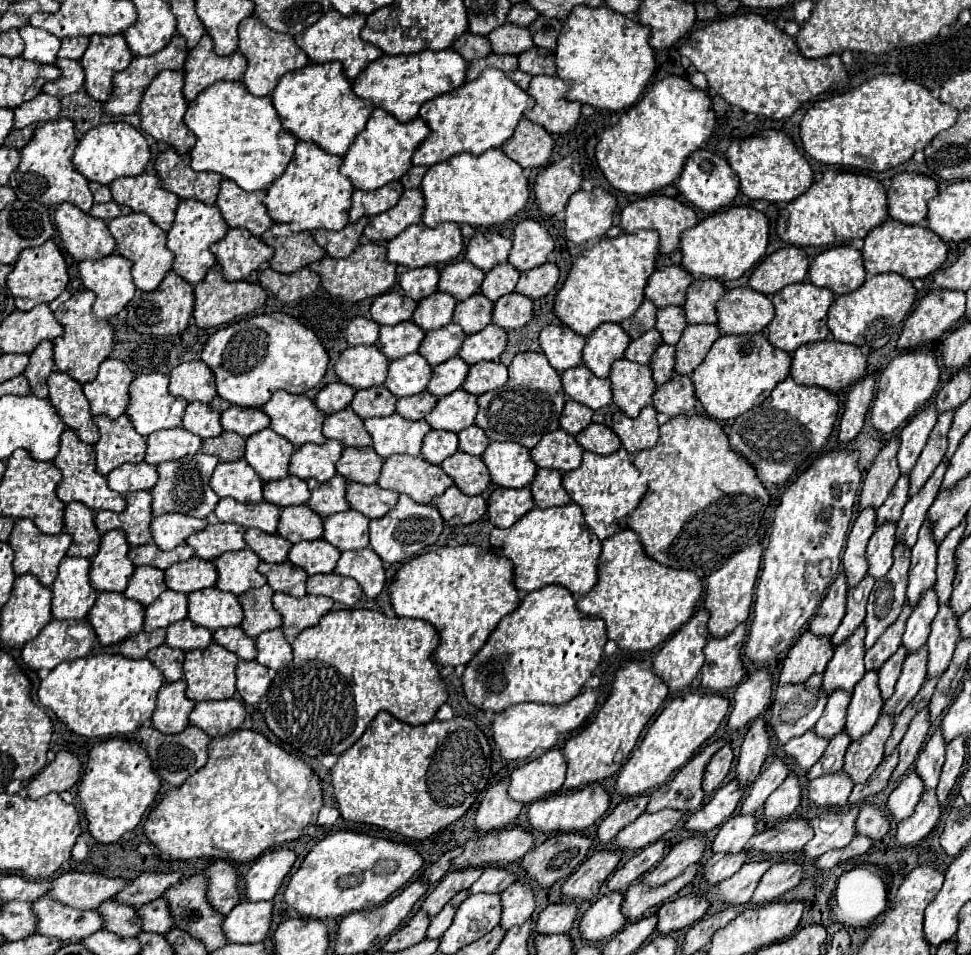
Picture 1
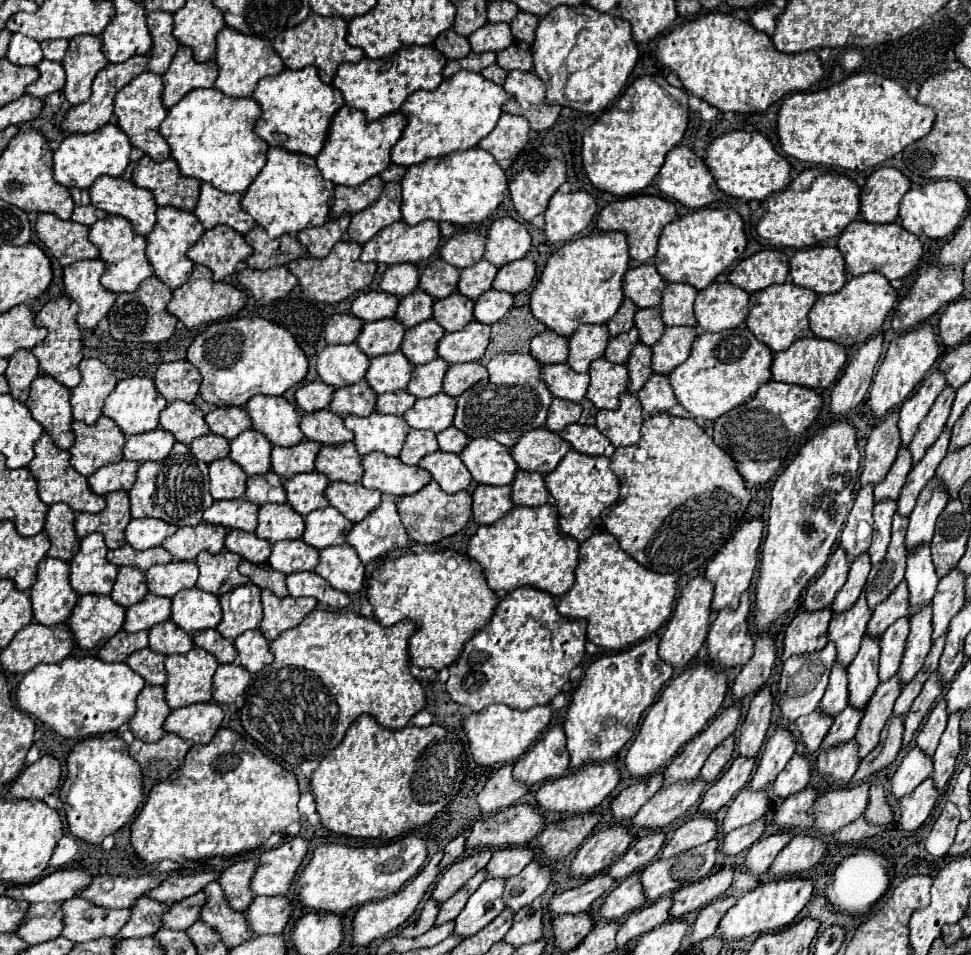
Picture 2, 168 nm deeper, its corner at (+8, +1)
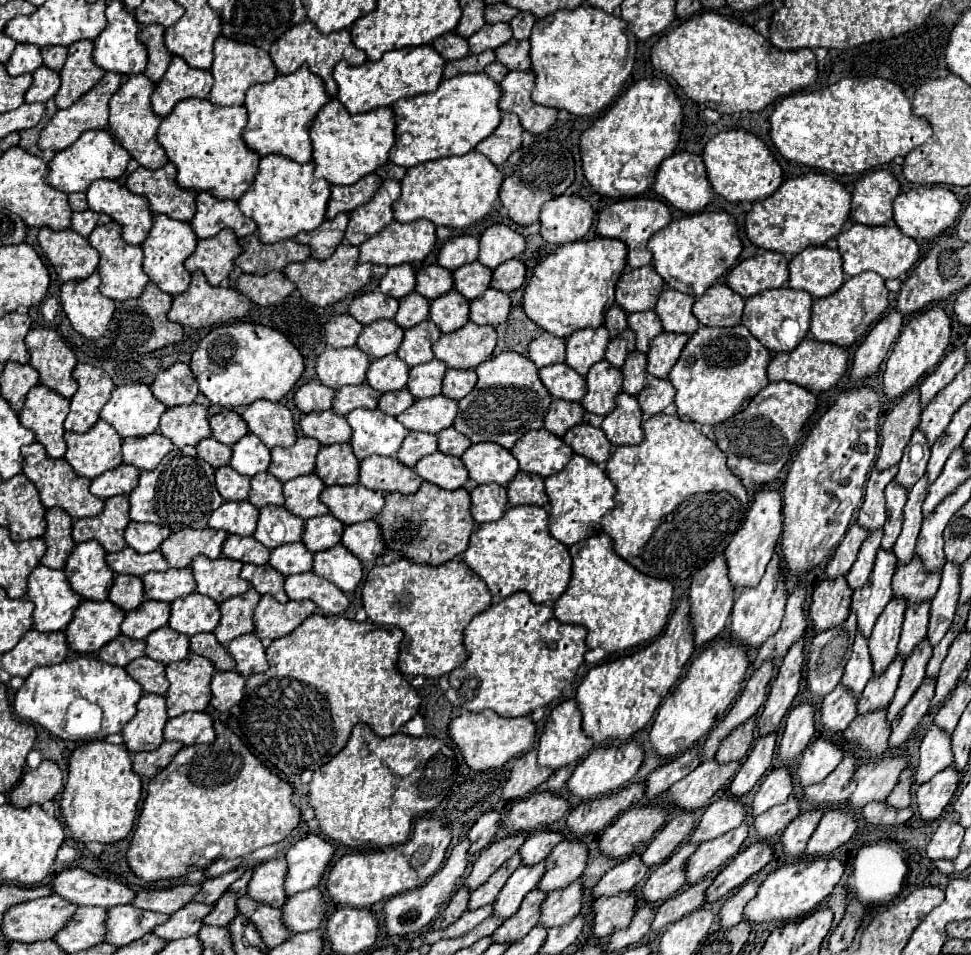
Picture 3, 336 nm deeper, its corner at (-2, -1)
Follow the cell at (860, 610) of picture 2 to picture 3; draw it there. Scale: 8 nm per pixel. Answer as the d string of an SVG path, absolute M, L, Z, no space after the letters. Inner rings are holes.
M879 550L871 580L863 588L859 588L859 592L853 592L851 610L857 614L857 630L865 638L871 636L875 620L891 600L893 572L895 572L895 554Z

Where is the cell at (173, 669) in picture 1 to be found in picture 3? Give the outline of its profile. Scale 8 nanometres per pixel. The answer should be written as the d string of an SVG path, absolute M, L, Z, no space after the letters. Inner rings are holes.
M149 656L133 660L131 664L125 666L125 670L129 672L131 678L135 678L143 686L143 692L159 690L155 694L165 694L169 688L169 682L165 678L165 664L151 660Z

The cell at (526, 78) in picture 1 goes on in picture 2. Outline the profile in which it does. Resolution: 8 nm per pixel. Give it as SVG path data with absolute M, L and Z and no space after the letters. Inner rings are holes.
M497 64L487 66L485 70L481 70L481 74L483 74L487 80L495 82L495 84L503 84L503 82L505 82L505 76L507 76L507 72L505 72L501 66L497 66Z

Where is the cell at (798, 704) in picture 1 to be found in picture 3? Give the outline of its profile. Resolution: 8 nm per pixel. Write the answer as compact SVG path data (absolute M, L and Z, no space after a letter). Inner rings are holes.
M851 612L847 622L839 628L829 628L817 634L809 646L807 658L807 690L813 698L823 698L841 680L843 668L851 656L851 644L857 634L855 614Z

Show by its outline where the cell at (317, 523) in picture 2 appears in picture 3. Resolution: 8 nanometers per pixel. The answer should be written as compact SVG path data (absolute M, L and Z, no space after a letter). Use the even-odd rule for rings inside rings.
M333 514L315 516L311 520L305 520L305 532L303 532L303 544L311 552L333 548L341 542L345 526L341 520L337 520Z

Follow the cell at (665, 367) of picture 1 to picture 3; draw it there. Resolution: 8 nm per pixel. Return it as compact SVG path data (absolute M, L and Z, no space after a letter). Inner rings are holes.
M633 350L627 360L625 360L625 366L623 366L623 390L627 394L633 394L637 396L643 386L647 384L647 356L639 350Z

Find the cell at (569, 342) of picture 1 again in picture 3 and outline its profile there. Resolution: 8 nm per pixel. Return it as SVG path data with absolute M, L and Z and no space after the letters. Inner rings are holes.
M543 332L529 344L529 358L537 364L537 368L565 362L565 338Z

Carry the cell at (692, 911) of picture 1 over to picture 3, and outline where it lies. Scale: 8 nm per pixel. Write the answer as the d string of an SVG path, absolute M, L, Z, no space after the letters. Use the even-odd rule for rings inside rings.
M751 844L747 846L739 856L735 856L715 878L715 882L707 888L705 900L711 904L723 896L727 896L731 890L739 888L747 882L753 874L757 874L773 856L771 846L765 844Z

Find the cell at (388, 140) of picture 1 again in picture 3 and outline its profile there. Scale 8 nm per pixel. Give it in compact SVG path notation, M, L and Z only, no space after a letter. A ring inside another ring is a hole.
M337 98L321 108L313 126L313 162L315 162L315 178L325 178L331 184L355 184L343 180L361 180L363 176L375 172L383 164L389 162L389 154L395 148L395 114L391 108L377 108L375 112L365 114L349 114Z

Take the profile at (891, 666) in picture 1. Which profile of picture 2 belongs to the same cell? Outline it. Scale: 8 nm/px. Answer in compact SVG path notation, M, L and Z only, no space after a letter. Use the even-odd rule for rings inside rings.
M905 616L905 618L899 618L893 626L889 626L889 630L885 630L885 634L881 636L881 660L879 660L881 682L897 674L903 658L907 634L909 634L909 618Z

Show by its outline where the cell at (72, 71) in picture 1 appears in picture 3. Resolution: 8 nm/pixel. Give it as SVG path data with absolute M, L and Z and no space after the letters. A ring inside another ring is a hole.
M47 66L37 68L33 72L33 84L27 90L25 102L47 102L47 100L51 100L57 94L59 84L61 84L61 78L51 68L47 68Z

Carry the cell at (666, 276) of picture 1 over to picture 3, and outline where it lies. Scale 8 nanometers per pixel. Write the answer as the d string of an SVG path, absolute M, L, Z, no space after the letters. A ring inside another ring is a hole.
M653 266L633 268L627 270L617 282L615 302L619 302L619 306L625 308L627 312L651 310L655 308L663 288L665 282L661 280L661 276L655 272Z

